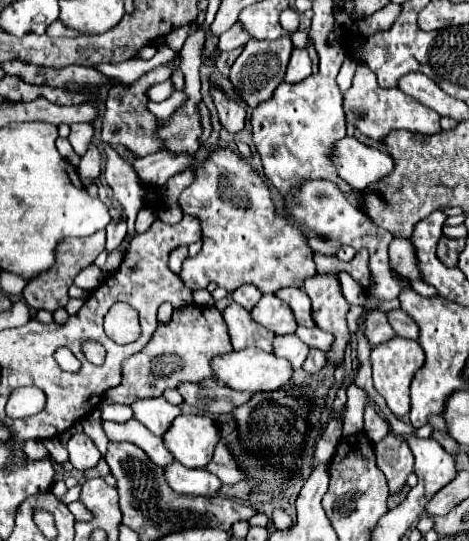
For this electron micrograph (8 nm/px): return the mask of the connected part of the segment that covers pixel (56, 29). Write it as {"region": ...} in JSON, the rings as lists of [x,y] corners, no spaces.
{"region":[[[53,21],[49,27],[47,27],[47,35],[49,37],[75,37],[79,33],[71,33],[71,29],[63,27],[61,21]]]}

